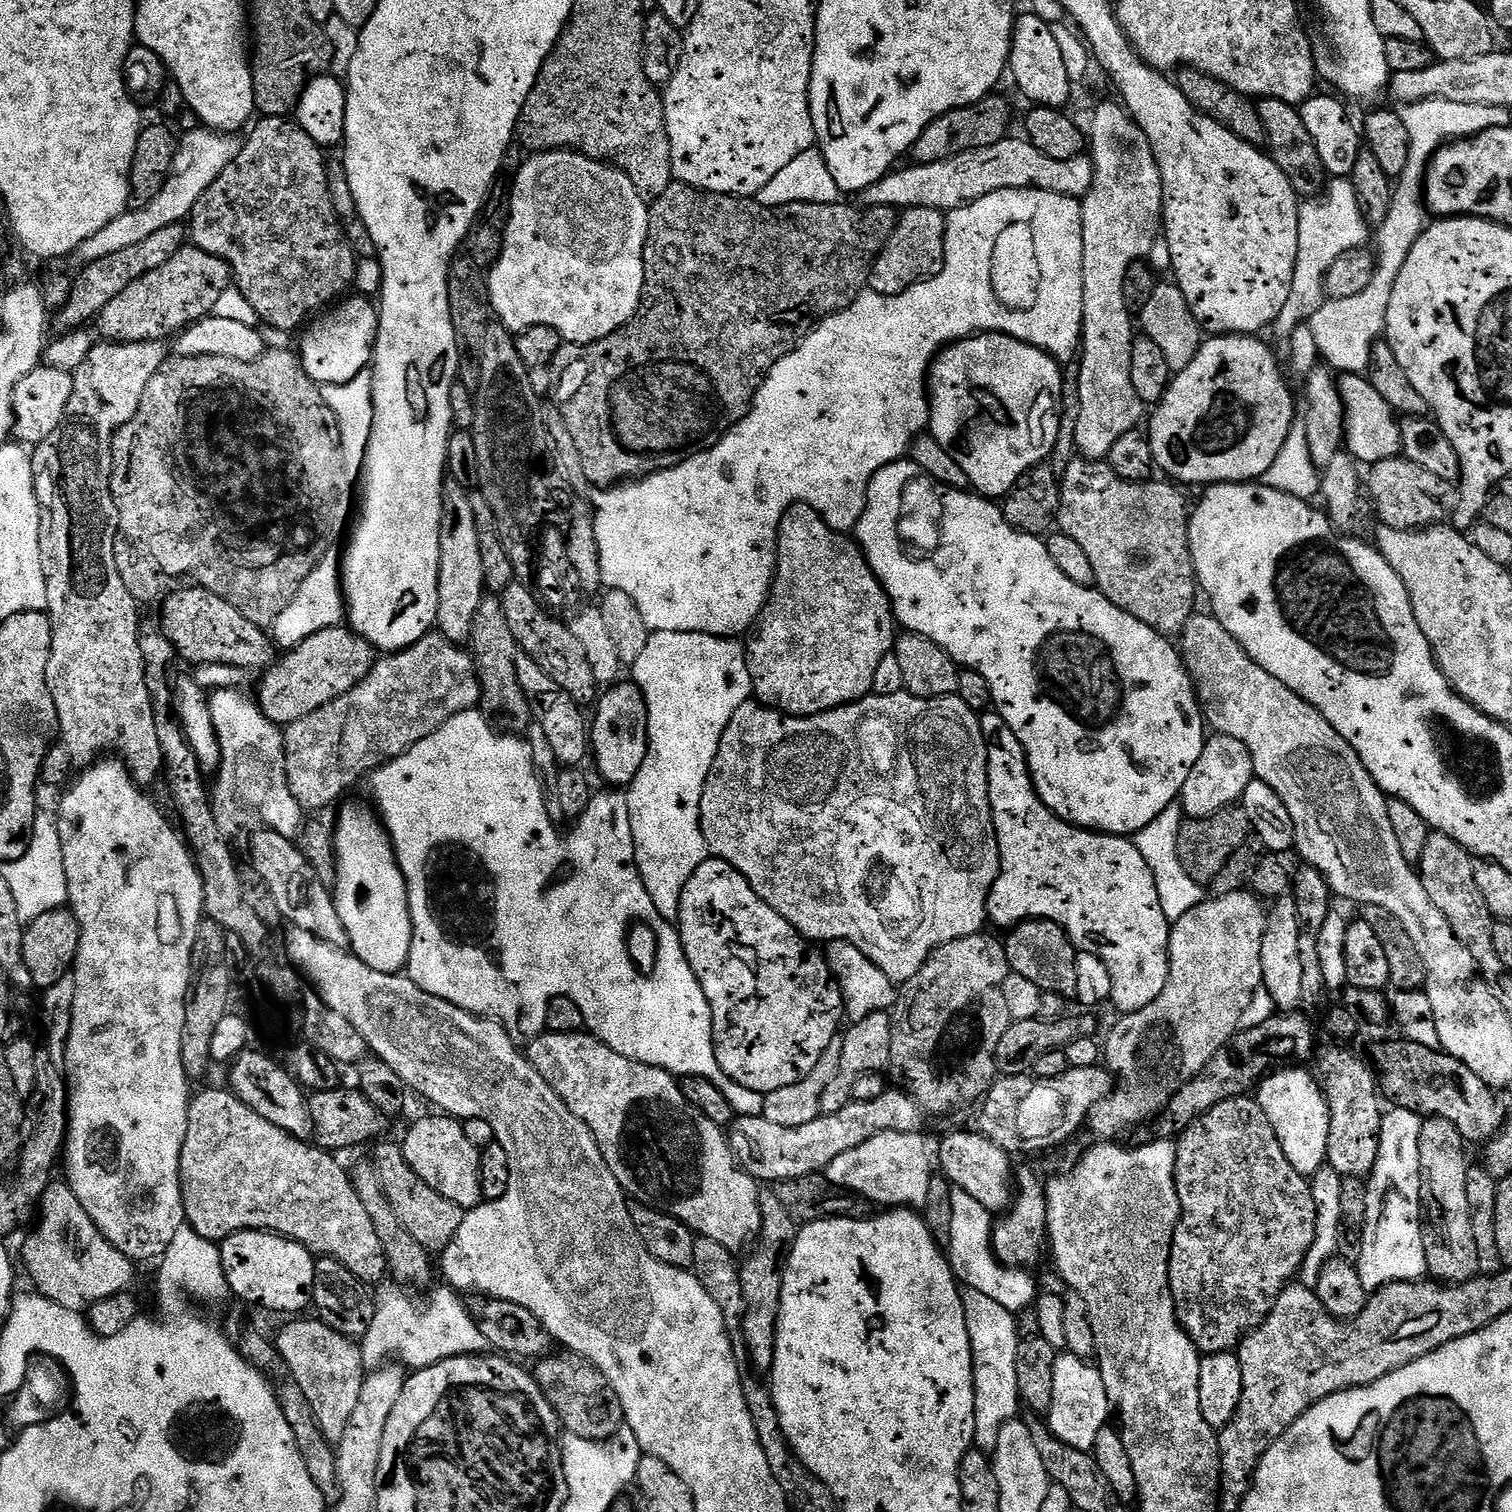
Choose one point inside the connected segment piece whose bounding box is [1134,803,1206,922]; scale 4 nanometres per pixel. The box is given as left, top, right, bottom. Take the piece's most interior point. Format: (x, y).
(1158, 843)

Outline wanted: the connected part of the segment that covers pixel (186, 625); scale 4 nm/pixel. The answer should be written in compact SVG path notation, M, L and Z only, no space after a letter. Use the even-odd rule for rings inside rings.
M205 588L177 589L169 596L162 608L162 622L160 629L164 637L175 646L177 655L188 662L196 664L195 666L207 666L209 664L225 664L229 668L260 668L266 670L275 663L278 656L271 640L267 637L267 631L258 627L254 622L234 606L219 598L212 591L206 591Z

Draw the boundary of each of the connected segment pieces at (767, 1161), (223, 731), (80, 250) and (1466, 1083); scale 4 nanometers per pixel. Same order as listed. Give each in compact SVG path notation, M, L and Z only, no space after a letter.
M892 1086L881 1096L869 1100L853 1099L851 1104L842 1106L838 1114L821 1114L806 1126L778 1126L763 1116L736 1116L727 1125L726 1135L736 1161L745 1172L749 1172L758 1182L774 1180L785 1182L815 1176L823 1173L846 1150L862 1146L883 1132L920 1132L923 1129L926 1113L913 1096L899 1087Z
M235 686L215 689L211 693L208 705L220 743L220 764L214 776L216 785L213 783L210 788L212 809L214 818L218 818L218 826L229 838L235 837L234 834L239 828L252 830L259 826L261 829L277 832L286 839L295 841L306 823L306 809L300 805L298 798L294 798L294 790L290 790L281 725L268 718L253 697L251 700Z
M203 126L198 130L184 132L178 140L172 175L164 183L160 193L149 204L126 210L118 218L114 218L114 222L102 226L98 234L86 238L86 242L76 248L75 259L80 259L79 263L84 266L93 264L95 260L106 258L108 254L118 254L118 250L126 250L129 246L150 238L150 234L155 234L158 230L166 230L166 226L184 224L191 217L198 198L202 198L202 194L206 194L206 190L214 186L218 174L222 174L222 170L226 170L226 166L230 166L230 162L238 158L241 143L239 135L213 132Z
M1403 1038L1395 1039L1372 1048L1380 1090L1389 1105L1415 1112L1421 1118L1446 1118L1469 1145L1483 1145L1499 1132L1504 1124L1505 1109L1500 1108L1493 1088L1482 1082L1470 1066L1458 1062L1458 1058L1443 1050L1418 1046L1418 1042Z

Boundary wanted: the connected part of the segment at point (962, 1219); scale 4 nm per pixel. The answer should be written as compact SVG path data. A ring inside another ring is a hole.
M953 1187L951 1198L952 1227L948 1257L957 1281L967 1288L981 1291L1011 1312L1017 1313L1031 1307L1040 1289L1037 1288L1036 1280L1029 1273L1029 1269L1009 1268L995 1256L992 1248L993 1213L988 1212L980 1202L975 1201L961 1188Z

